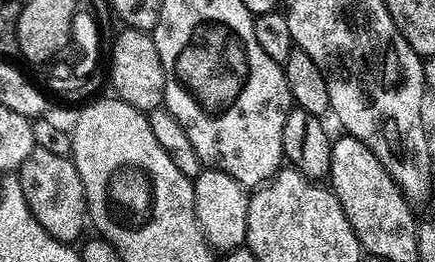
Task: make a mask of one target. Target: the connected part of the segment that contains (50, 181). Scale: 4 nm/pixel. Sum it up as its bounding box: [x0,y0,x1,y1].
[19,146,89,245]

